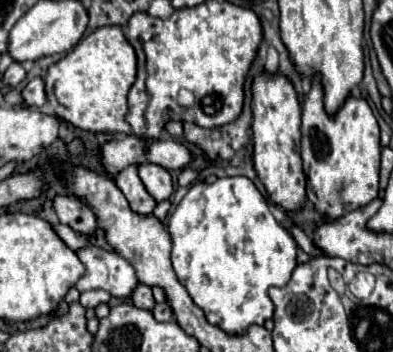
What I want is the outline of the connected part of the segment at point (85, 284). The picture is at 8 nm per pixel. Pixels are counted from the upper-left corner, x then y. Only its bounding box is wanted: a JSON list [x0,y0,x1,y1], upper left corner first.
[77,246,139,298]

